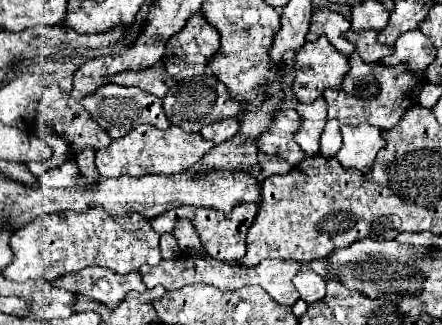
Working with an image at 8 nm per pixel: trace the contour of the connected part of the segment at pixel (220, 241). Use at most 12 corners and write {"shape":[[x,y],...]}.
{"shape":[[256,203],[228,213],[208,207],[170,209],[152,219],[172,233],[176,219],[196,225],[202,247],[218,261],[246,255]]}

